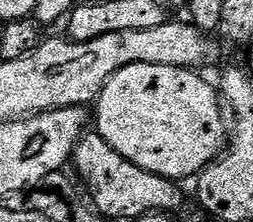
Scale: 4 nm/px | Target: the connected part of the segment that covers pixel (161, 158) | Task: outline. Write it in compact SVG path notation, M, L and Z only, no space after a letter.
M127 64L97 97L96 133L119 156L164 178L192 179L210 166L227 145L227 118L218 91L193 68Z

